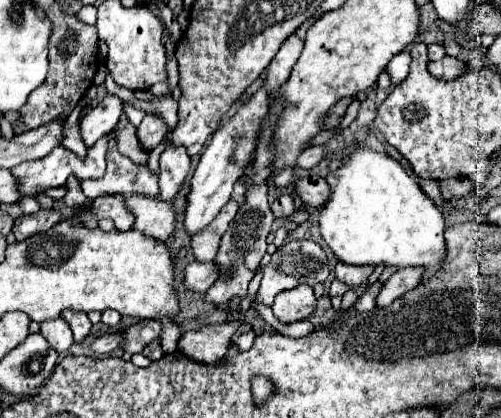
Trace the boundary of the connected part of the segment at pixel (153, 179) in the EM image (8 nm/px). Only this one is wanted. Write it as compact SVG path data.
M108 134L108 152L106 152L106 176L100 180L83 179L82 190L86 198L94 200L102 194L144 194L144 196L158 196L158 176L148 170L148 164L134 164L132 160L124 158L116 148L116 134Z

